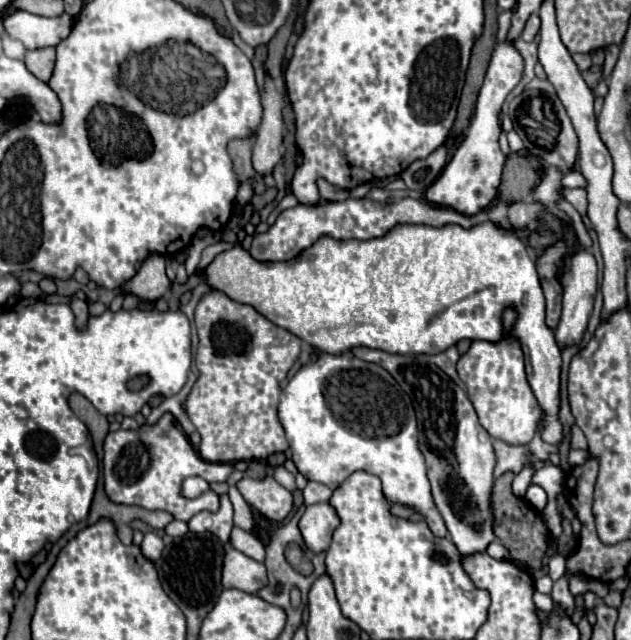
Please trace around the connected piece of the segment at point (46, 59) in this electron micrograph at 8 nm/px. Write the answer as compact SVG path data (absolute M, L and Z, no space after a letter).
M45 47L41 51L29 51L25 57L27 69L41 81L49 81L55 69L55 47Z

